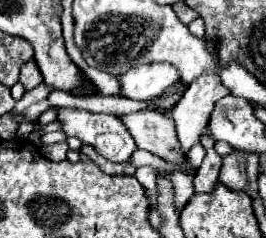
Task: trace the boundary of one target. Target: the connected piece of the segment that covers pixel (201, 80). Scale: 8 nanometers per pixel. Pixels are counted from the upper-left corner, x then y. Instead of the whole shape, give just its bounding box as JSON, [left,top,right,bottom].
[171,71,229,151]

